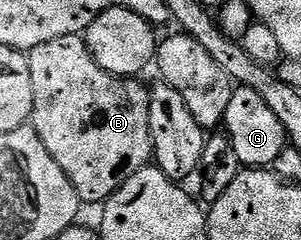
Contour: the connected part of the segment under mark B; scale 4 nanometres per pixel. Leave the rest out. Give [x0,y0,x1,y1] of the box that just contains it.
[28,35,152,205]

